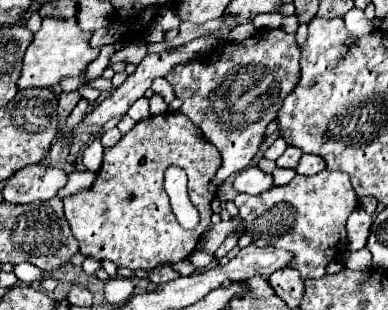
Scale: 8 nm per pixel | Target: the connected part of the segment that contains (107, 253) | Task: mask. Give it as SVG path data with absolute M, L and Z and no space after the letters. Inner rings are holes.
M163 113L139 121L115 147L105 151L93 187L63 199L65 217L75 239L79 239L79 251L101 261L109 259L117 267L129 267L131 271L151 271L161 263L187 259L195 251L205 227L211 223L213 211L209 205L217 195L217 187L209 181L215 177L219 167L219 151L203 137L189 117ZM171 165L187 169L189 199L201 215L199 225L191 231L185 231L177 223L163 189L163 171Z

